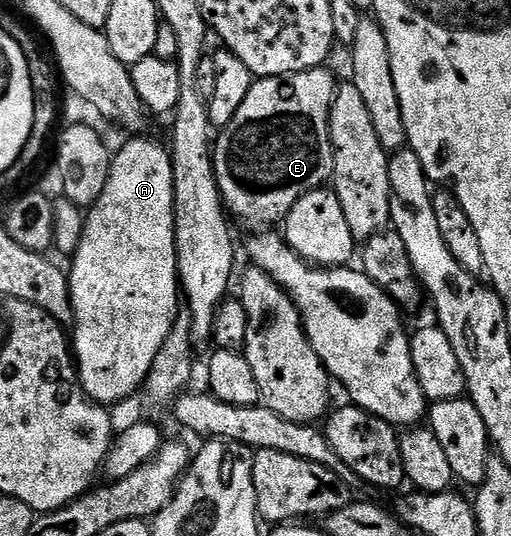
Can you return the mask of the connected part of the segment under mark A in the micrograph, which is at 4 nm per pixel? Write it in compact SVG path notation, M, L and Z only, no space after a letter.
M136 136L133 142L128 142L120 151L115 151L112 154L112 167L108 173L108 179L106 180L106 188L102 192L102 196L98 199L86 214L84 220L84 235L75 254L71 255L70 262L72 262L72 270L68 274L68 287L72 293L72 315L74 317L74 323L76 322L76 338L74 334L74 362L78 367L78 377L80 379L80 384L83 393L87 397L91 398L93 402L97 404L109 404L108 402L120 402L123 398L128 398L132 393L139 391L143 387L144 382L147 380L147 374L150 372L151 365L154 364L154 358L158 356L159 349L162 348L163 344L166 342L167 337L170 336L172 325L174 325L176 320L177 311L180 310L182 306L182 287L178 281L178 275L176 273L176 213L174 212L174 172L172 171L172 155L167 149L164 150L156 142L151 142L150 139L144 138L148 136Z

